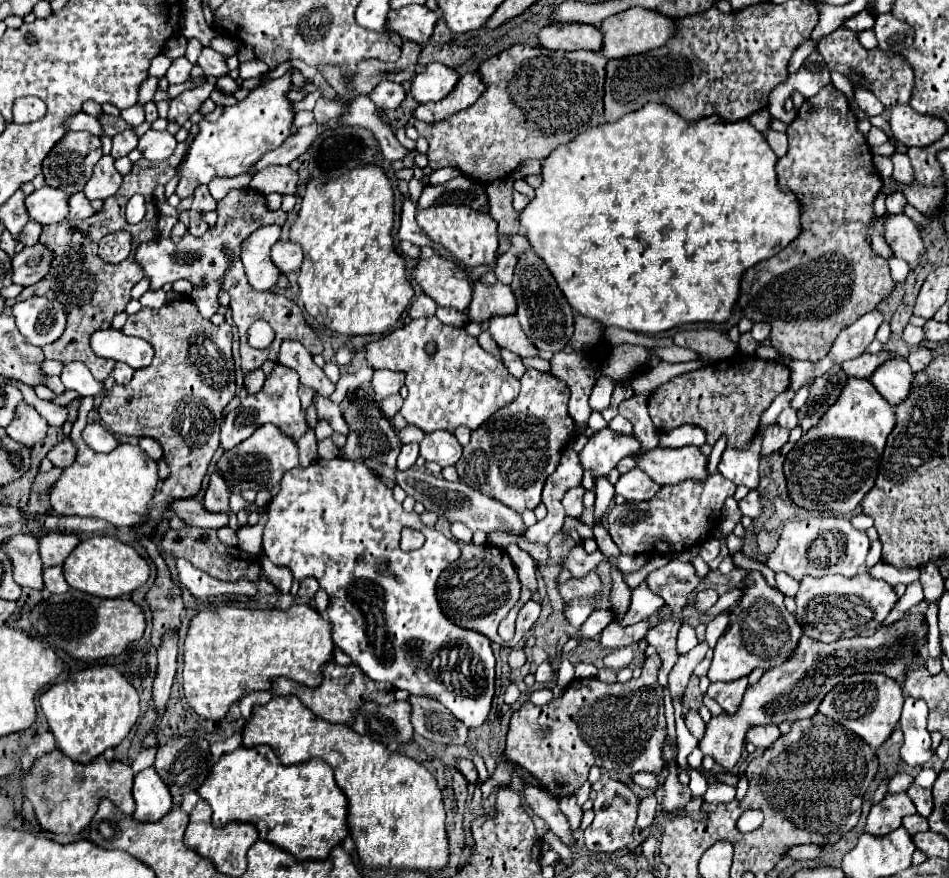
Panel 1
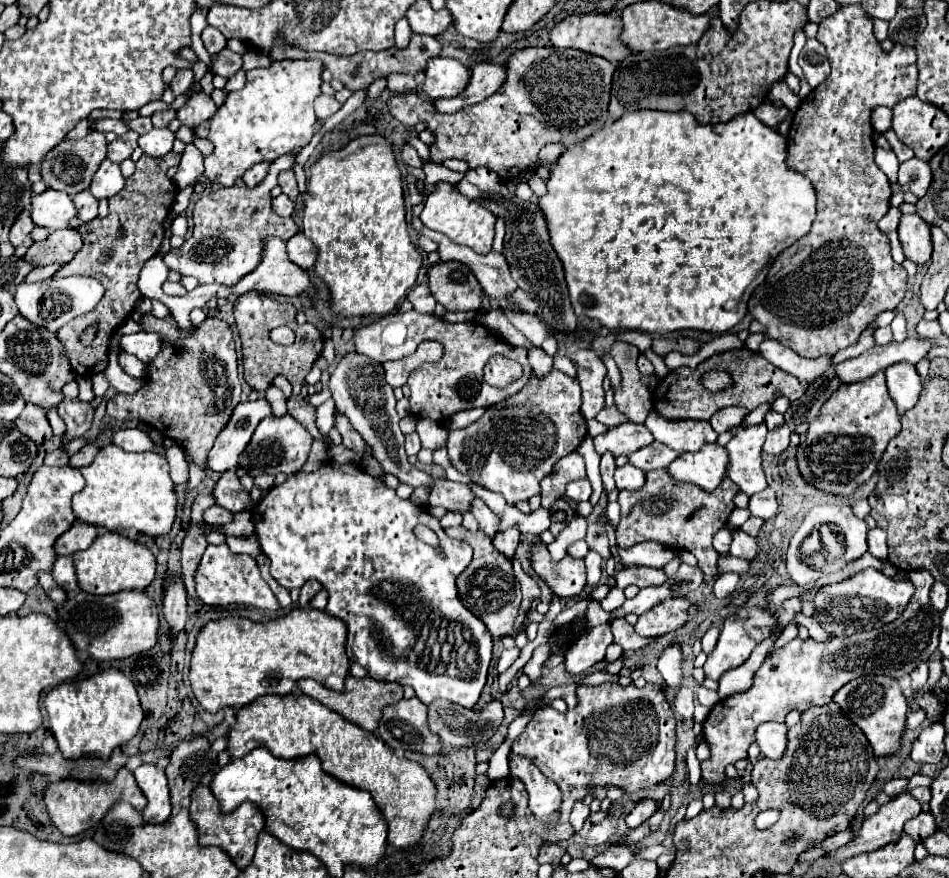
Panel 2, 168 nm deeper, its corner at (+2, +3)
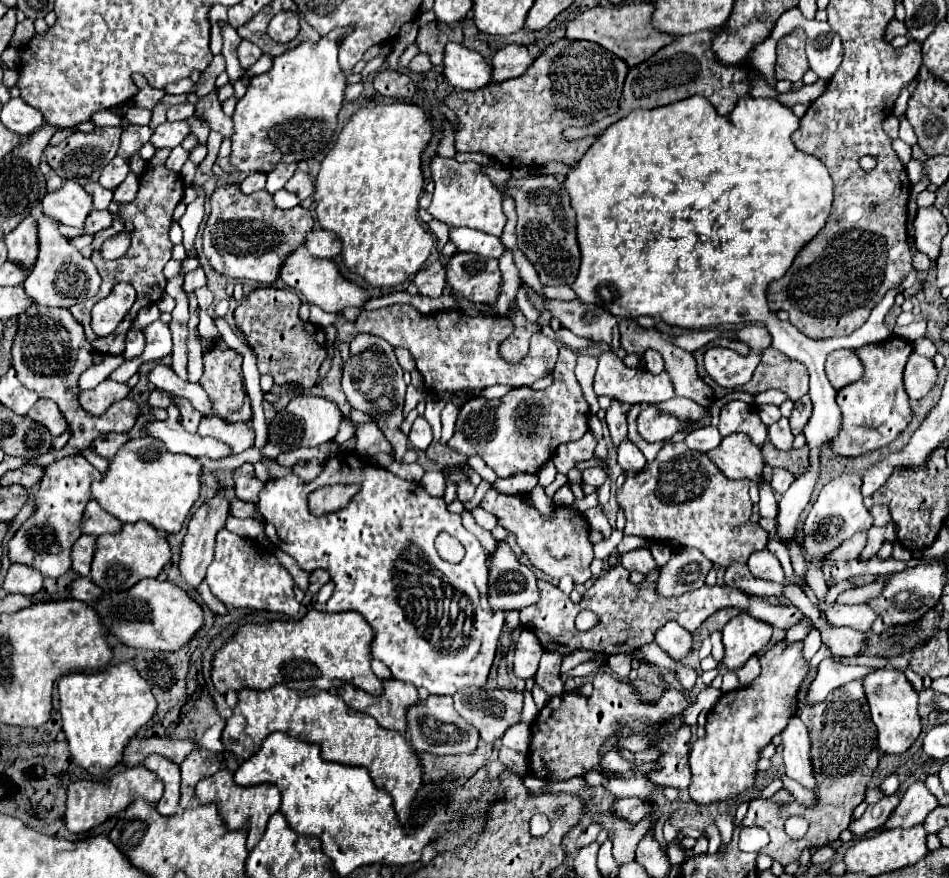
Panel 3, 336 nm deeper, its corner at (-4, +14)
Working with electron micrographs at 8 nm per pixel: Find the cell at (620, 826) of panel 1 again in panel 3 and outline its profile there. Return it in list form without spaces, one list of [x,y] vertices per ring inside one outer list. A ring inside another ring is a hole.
[[[592,822],[582,834],[580,834],[580,838],[578,838],[578,842],[576,842],[576,846],[578,848],[584,848],[584,846],[588,846],[590,842],[594,842],[596,840],[596,836],[600,834],[600,830],[602,830],[602,824],[598,824],[598,822]]]

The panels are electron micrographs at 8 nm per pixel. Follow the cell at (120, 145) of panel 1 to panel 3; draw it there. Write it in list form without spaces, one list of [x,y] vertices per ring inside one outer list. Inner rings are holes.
[[[126,126],[120,138],[120,152],[130,158],[134,154],[138,154],[138,150],[142,148],[142,144],[146,144],[152,136],[152,128],[150,126]]]

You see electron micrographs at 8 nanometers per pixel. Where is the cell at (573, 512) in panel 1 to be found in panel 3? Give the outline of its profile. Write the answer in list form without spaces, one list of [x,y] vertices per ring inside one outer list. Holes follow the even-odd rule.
[[[586,468],[582,472],[582,482],[588,484],[588,486],[594,486],[594,488],[600,488],[604,482],[606,482],[606,470],[602,468]]]

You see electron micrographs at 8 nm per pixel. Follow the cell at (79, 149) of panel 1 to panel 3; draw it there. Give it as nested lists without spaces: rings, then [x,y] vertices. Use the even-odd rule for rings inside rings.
[[[98,128],[94,132],[74,132],[66,140],[62,140],[58,146],[48,146],[44,150],[44,158],[50,164],[50,168],[64,180],[74,180],[78,184],[98,182],[102,168],[116,156],[118,144],[120,144],[122,128]]]

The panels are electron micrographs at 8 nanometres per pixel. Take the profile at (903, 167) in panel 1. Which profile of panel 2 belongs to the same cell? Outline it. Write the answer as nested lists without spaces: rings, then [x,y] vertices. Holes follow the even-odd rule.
[[[910,159],[910,161],[904,161],[900,165],[900,171],[898,171],[898,183],[900,185],[908,185],[910,191],[916,195],[916,197],[924,197],[930,183],[932,183],[932,169],[930,169],[930,163],[926,161],[920,161],[920,159]]]

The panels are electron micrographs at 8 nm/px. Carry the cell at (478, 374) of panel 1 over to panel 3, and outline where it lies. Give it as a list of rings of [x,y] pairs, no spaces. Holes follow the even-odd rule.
[[[392,304],[380,310],[362,310],[354,324],[358,332],[380,336],[394,348],[400,346],[410,350],[416,360],[416,368],[424,378],[424,388],[434,396],[494,384],[506,384],[512,388],[530,386],[554,368],[558,356],[558,344],[542,332],[536,332],[530,338],[530,354],[522,360],[522,364],[512,366],[498,356],[498,344],[512,334],[512,322],[496,316],[466,316],[462,312],[458,314],[458,310],[422,314],[410,304]]]

